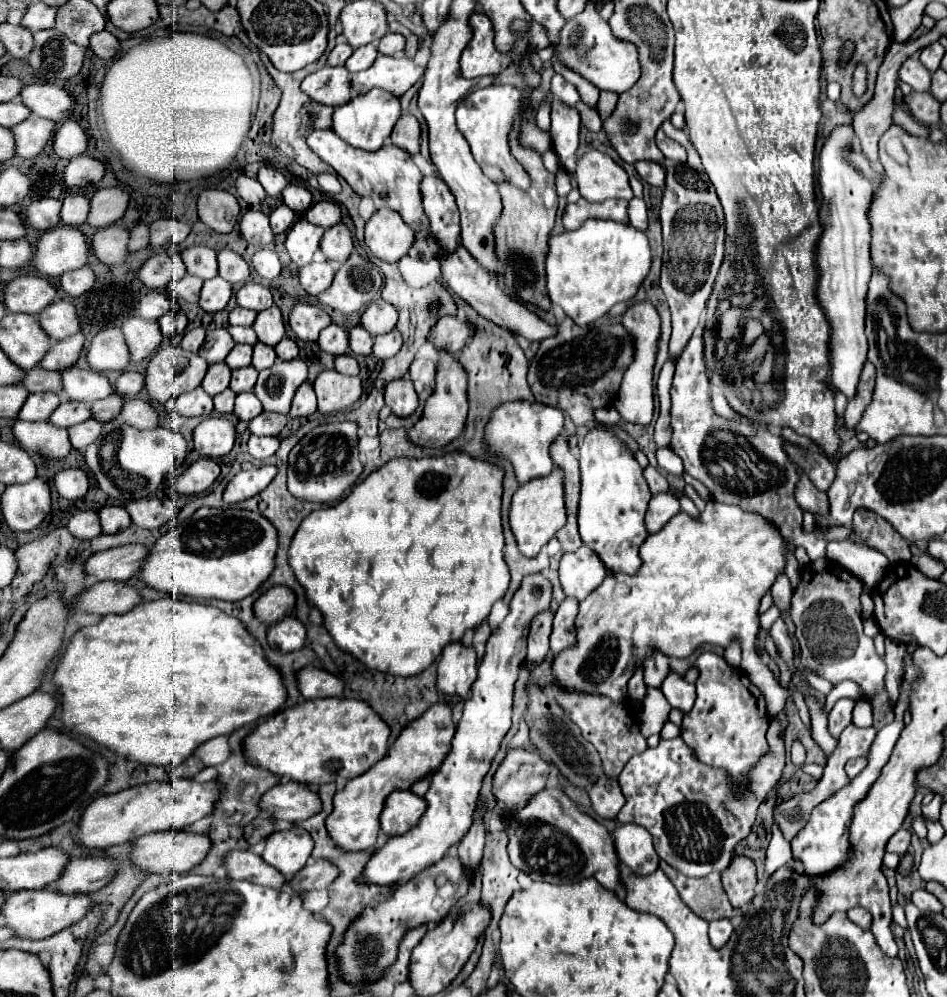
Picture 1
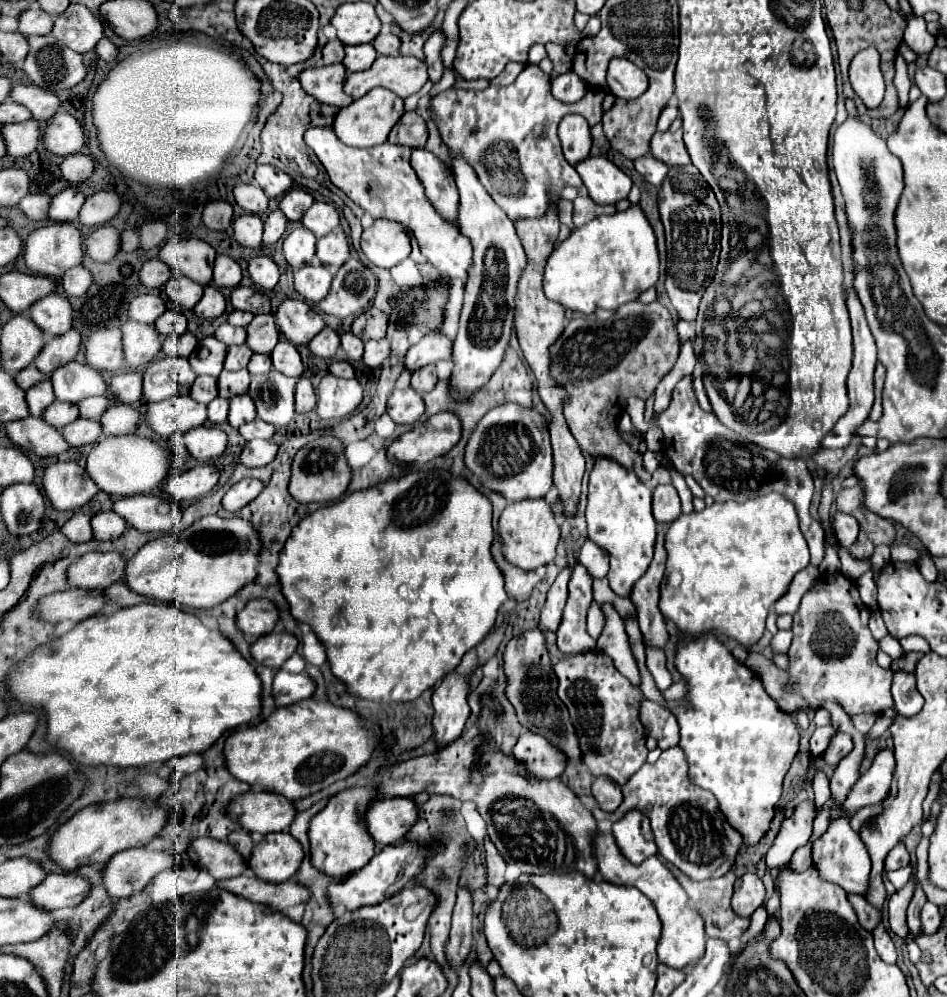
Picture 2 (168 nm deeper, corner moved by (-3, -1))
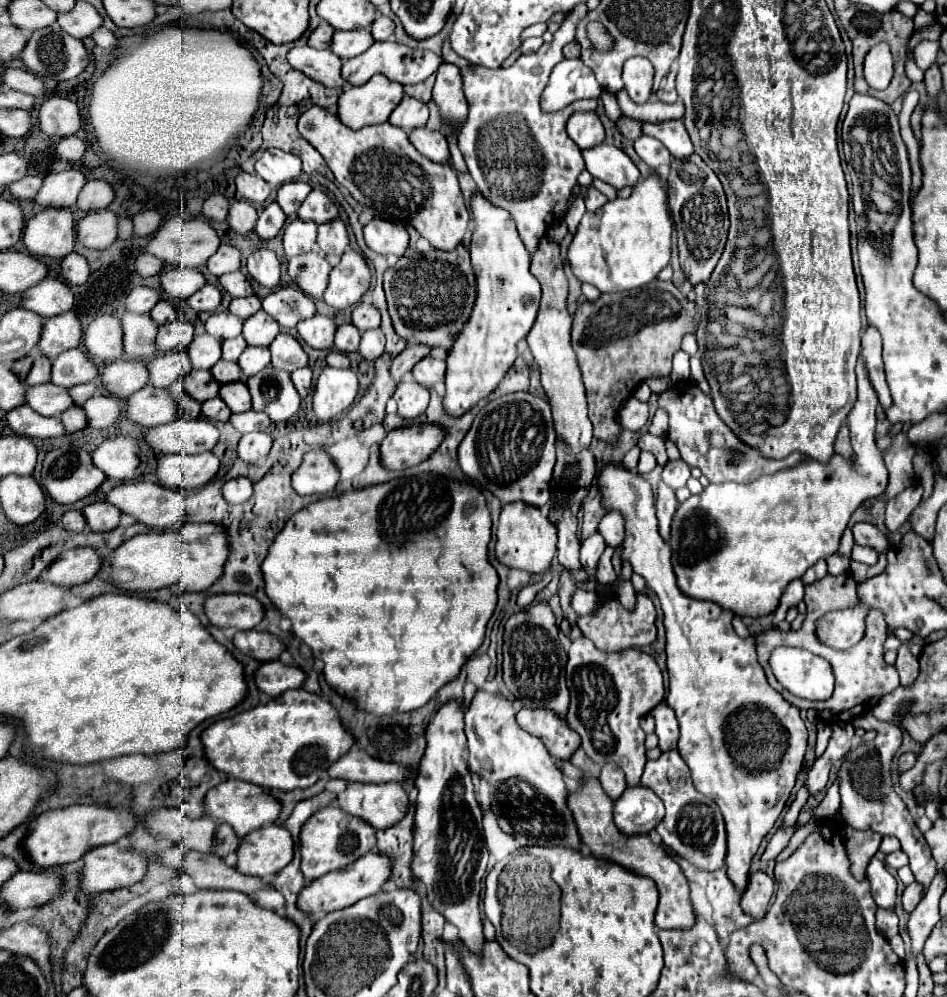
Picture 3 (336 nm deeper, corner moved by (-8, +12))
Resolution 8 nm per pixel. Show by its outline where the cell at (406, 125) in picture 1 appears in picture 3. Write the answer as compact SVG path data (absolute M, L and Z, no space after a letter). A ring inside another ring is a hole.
M405 96L399 106L391 112L389 116L389 122L411 132L413 128L421 128L427 124L427 118L429 118L429 110L427 110L427 104L417 100L417 98L409 98Z

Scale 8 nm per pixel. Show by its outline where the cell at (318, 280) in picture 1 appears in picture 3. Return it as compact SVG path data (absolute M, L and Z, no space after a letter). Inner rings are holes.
M307 252L289 258L287 274L289 278L311 298L321 298L327 286L331 266L321 252Z

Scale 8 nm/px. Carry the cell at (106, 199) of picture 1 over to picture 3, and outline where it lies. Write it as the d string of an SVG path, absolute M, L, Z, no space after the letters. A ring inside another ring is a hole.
M89 180L77 198L77 208L83 212L91 212L91 210L101 210L107 208L115 198L115 192L111 188L109 182L105 180Z

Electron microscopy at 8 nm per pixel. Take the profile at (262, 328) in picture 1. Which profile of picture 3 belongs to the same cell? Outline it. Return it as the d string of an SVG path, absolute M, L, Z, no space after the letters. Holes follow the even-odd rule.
M259 310L243 322L243 338L249 346L269 346L275 334L279 334L279 324L265 310Z

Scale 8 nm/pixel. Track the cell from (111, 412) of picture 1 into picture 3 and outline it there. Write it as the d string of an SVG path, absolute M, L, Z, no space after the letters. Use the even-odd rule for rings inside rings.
M89 382L89 384L73 386L73 388L69 390L69 396L73 398L73 404L75 404L75 406L83 406L83 402L87 402L87 398L91 398L95 392L97 392L97 386L95 386L93 382Z

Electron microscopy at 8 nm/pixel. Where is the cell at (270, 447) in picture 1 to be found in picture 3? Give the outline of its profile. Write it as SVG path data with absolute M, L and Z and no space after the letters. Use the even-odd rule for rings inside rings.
M251 432L239 440L237 454L247 464L257 464L271 450L271 436L267 432Z

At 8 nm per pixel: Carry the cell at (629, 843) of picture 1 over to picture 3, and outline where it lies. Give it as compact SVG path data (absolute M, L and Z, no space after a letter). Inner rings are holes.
M627 788L615 800L615 824L627 836L651 832L663 820L663 816L663 802L651 788Z

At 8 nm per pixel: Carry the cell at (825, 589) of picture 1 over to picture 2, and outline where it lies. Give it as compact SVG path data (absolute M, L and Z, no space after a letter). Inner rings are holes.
M842 573L826 575L826 577L818 579L814 583L814 587L808 589L800 601L800 607L794 613L792 631L794 631L794 639L792 639L792 645L788 651L788 655L790 655L788 671L774 669L774 665L758 653L748 653L748 659L746 659L746 665L760 675L766 693L778 703L780 709L784 709L788 713L800 711L800 709L818 709L818 705L822 701L830 699L830 701L836 701L846 713L854 715L854 713L866 713L866 711L880 713L894 705L892 693L890 693L894 673L890 669L882 669L876 663L878 643L868 629L868 609L862 603L862 599L858 597L854 579L850 579Z

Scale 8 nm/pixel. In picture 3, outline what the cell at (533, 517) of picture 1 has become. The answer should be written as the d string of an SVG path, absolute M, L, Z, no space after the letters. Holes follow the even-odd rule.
M511 502L503 506L497 524L497 544L495 544L495 556L501 564L505 564L507 568L525 570L537 578L539 574L549 570L555 552L557 552L555 526L547 518L543 518L539 510L523 502Z

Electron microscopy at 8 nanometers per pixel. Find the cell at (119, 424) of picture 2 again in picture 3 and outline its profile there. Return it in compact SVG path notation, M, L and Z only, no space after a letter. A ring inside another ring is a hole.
M91 396L83 404L85 416L87 416L87 426L91 428L109 428L121 412L121 406L115 398L111 396Z

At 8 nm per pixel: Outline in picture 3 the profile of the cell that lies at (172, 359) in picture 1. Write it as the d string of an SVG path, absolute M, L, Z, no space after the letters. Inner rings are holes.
M173 350L167 354L159 354L149 366L149 382L155 388L171 388L171 384L191 370L191 362L185 352Z

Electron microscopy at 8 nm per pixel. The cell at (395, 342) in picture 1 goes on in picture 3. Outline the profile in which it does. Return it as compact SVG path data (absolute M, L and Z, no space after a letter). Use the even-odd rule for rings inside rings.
M379 328L367 330L361 334L361 344L359 344L359 354L365 360L377 360L385 350L385 338Z

